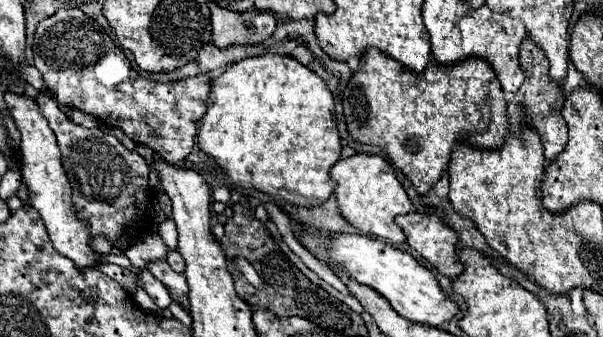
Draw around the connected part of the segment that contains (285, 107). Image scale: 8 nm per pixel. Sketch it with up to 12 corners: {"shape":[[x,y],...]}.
{"shape":[[292,57],[210,83],[198,147],[232,185],[318,207],[332,93]]}

